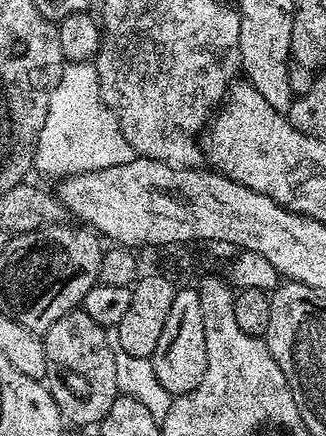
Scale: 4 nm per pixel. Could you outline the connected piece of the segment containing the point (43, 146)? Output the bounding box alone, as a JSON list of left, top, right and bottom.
[34,61,135,179]

